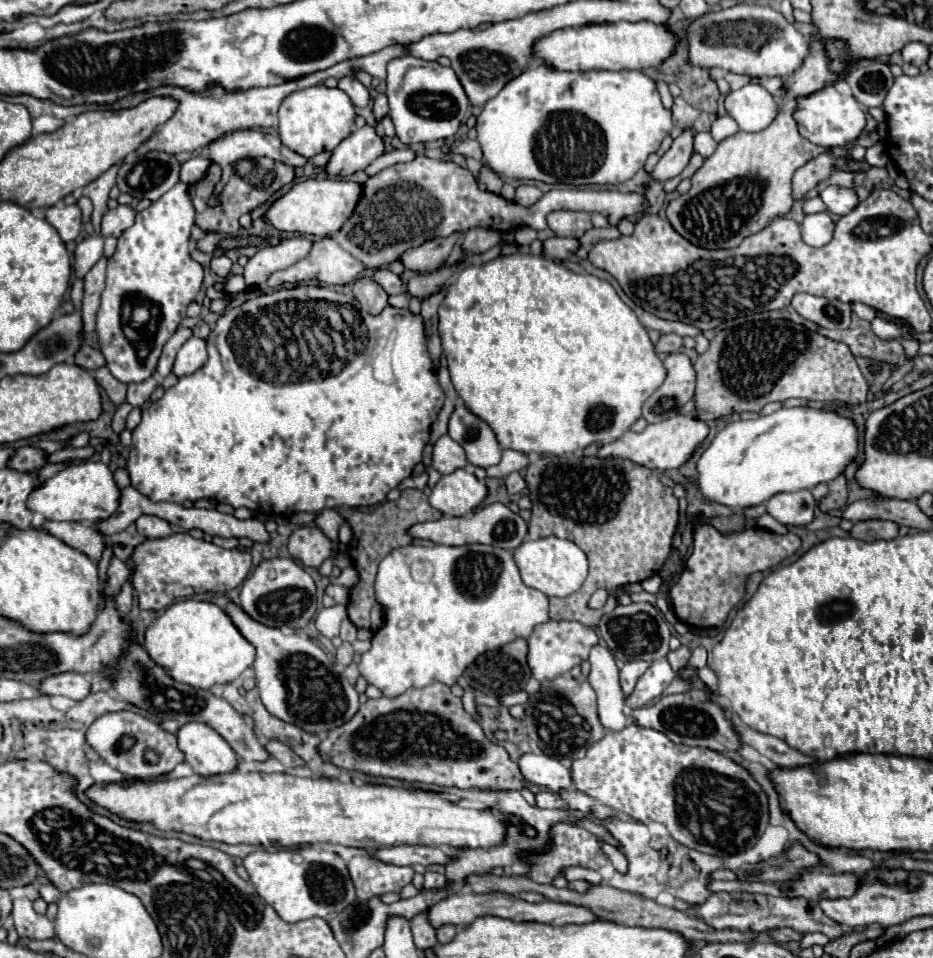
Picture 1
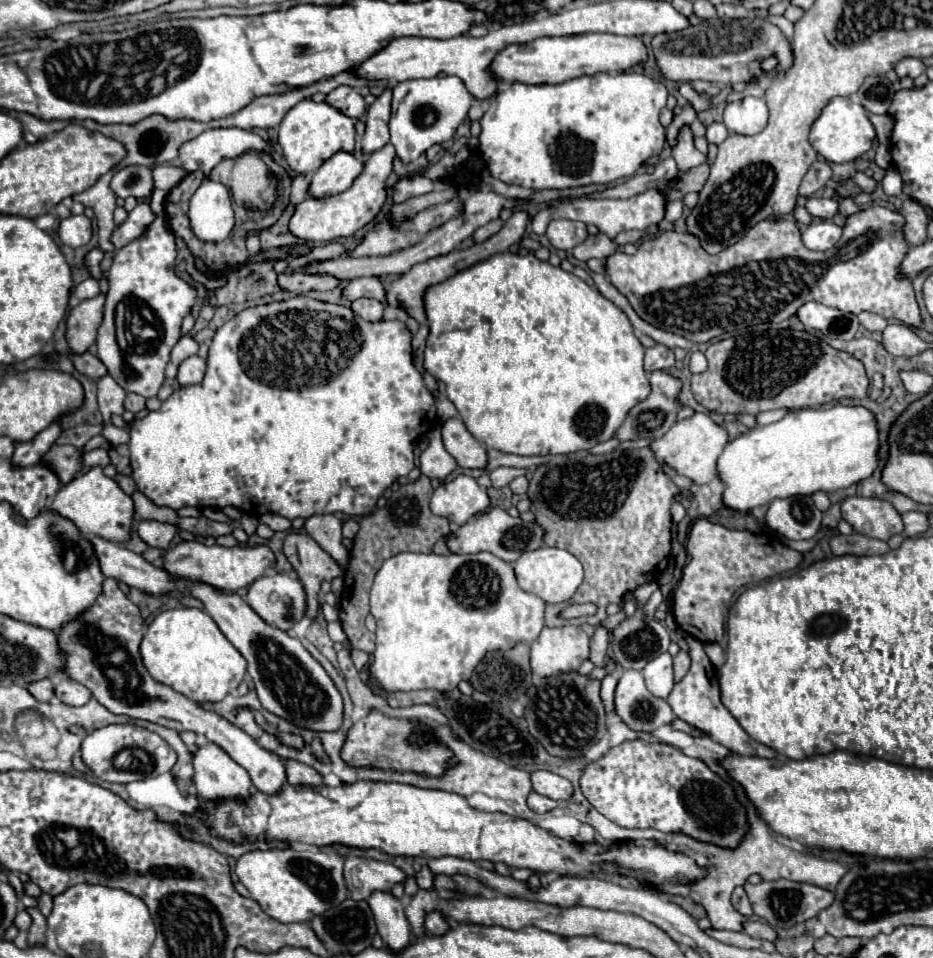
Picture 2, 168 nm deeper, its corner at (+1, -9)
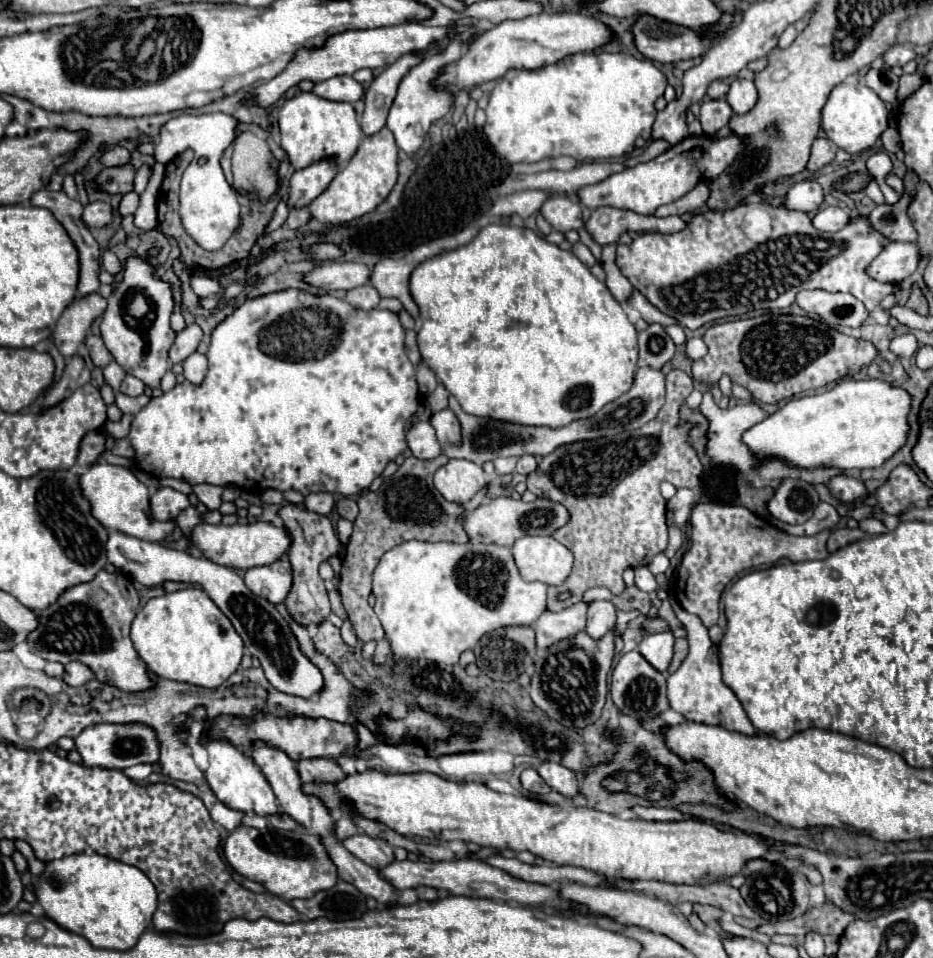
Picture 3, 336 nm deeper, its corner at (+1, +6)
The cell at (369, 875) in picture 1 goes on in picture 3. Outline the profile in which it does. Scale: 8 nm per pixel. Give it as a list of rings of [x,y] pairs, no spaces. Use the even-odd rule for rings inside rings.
[[[353,835],[343,841],[345,849],[351,851],[357,859],[363,863],[375,867],[375,865],[387,865],[387,861],[393,861],[393,847],[385,839],[371,839],[369,835]]]

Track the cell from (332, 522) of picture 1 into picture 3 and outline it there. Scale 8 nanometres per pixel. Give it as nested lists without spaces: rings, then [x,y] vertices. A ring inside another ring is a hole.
[[[309,493],[307,497],[305,497],[305,507],[309,509],[309,511],[315,511],[315,513],[323,513],[323,515],[327,515],[331,509],[333,509],[333,495],[331,493]]]

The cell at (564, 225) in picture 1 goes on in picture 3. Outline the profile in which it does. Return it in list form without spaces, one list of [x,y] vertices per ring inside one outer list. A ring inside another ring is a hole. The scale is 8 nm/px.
[[[551,195],[545,199],[541,207],[541,215],[551,223],[553,229],[567,233],[571,229],[579,229],[583,225],[581,207],[573,203],[567,195]]]

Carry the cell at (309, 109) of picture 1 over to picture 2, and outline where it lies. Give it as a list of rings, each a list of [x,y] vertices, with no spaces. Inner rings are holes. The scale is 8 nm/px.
[[[301,100],[293,106],[279,124],[279,144],[283,148],[285,160],[299,174],[313,174],[325,160],[329,160],[335,152],[355,150],[355,128],[353,120],[345,116],[341,110],[329,106],[327,102]]]

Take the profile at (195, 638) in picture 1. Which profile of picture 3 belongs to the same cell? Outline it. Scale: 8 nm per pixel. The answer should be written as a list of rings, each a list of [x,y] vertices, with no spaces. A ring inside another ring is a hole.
[[[199,587],[149,599],[131,623],[131,641],[141,661],[157,677],[211,689],[225,683],[237,671],[243,657],[243,641],[231,621]]]

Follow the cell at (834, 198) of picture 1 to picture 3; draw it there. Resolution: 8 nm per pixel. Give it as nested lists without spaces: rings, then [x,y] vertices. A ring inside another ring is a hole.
[[[817,181],[793,183],[785,193],[785,209],[791,211],[817,211],[823,203],[823,189]]]

